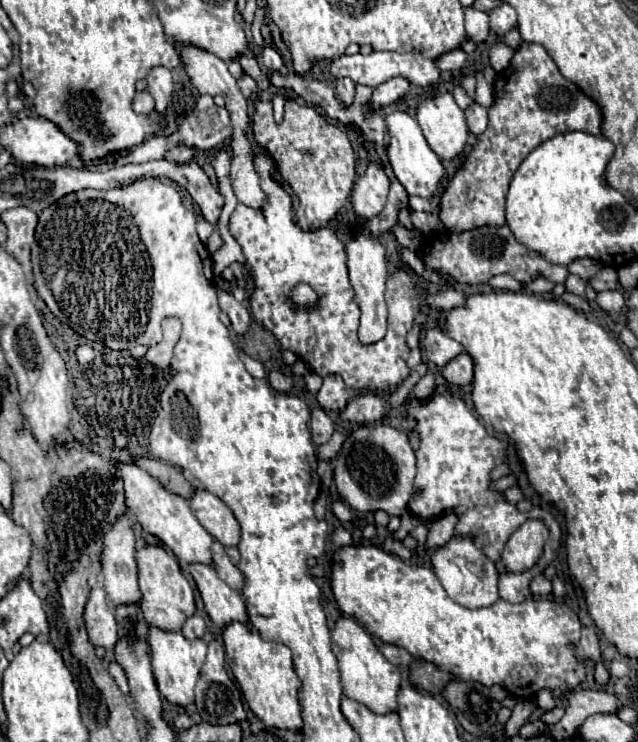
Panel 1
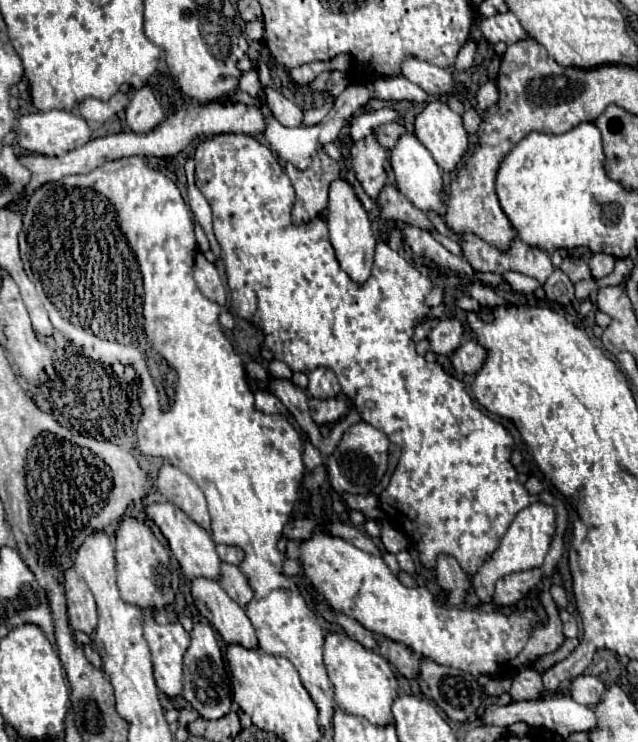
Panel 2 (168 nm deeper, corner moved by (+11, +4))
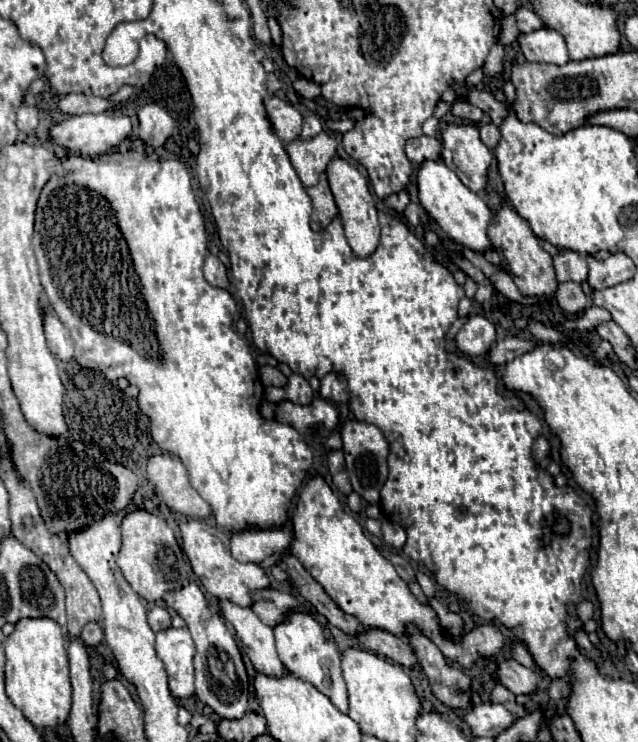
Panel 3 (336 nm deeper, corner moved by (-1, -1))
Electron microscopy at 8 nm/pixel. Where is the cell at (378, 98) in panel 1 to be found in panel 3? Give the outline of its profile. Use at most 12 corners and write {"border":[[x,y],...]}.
{"border":[[332,132],[296,138],[286,152],[302,184],[314,186],[336,156]]}

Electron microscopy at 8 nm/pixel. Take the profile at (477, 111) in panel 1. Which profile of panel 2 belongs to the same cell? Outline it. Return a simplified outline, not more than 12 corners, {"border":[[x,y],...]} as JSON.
{"border":[[476,109],[464,111],[464,129],[478,131],[480,115]]}

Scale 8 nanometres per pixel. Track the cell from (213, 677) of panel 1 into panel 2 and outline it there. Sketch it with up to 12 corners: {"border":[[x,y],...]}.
{"border":[[208,623],[184,655],[184,693],[200,717],[230,711],[232,685]]}

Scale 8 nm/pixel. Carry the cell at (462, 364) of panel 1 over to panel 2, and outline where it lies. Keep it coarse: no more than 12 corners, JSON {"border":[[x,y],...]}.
{"border":[[468,339],[454,351],[458,375],[480,371],[484,349]]}

